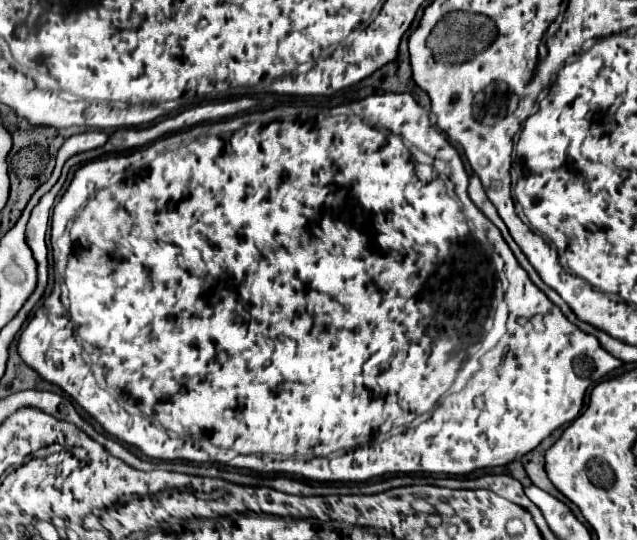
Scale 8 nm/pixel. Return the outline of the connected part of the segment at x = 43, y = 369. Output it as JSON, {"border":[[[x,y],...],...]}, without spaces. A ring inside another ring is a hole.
{"border":[[[373,94],[373,96],[367,96],[367,98],[359,100],[359,102],[351,102],[351,104],[347,106],[347,108],[351,108],[351,114],[333,114],[331,110],[325,110],[325,112],[323,112],[321,108],[315,108],[315,106],[299,106],[299,108],[295,108],[293,112],[289,112],[288,114],[289,109],[286,107],[288,106],[280,105],[266,110],[254,110],[247,112],[247,114],[241,114],[241,116],[237,116],[237,118],[229,118],[229,120],[215,122],[215,124],[199,124],[195,126],[195,128],[187,130],[187,132],[179,132],[179,134],[167,136],[167,138],[157,140],[157,142],[153,142],[153,144],[149,144],[149,146],[145,146],[145,148],[139,148],[137,152],[128,153],[129,155],[120,154],[110,156],[106,157],[107,160],[105,160],[105,158],[98,158],[99,160],[97,161],[91,160],[80,166],[78,169],[79,172],[75,172],[75,176],[73,176],[69,188],[65,190],[65,194],[63,194],[61,200],[57,202],[57,206],[55,206],[55,210],[53,210],[53,218],[51,218],[51,240],[54,242],[53,245],[56,253],[68,254],[68,262],[65,271],[65,285],[69,292],[70,319],[74,321],[69,320],[69,314],[67,314],[65,306],[61,304],[60,281],[59,278],[56,277],[51,294],[49,294],[49,296],[43,300],[43,304],[35,310],[33,318],[31,318],[29,324],[23,328],[23,332],[21,332],[19,340],[17,340],[17,352],[19,352],[21,360],[23,360],[29,368],[33,368],[43,380],[47,380],[47,382],[59,386],[63,392],[67,392],[67,394],[69,394],[69,396],[71,396],[71,398],[73,398],[73,400],[75,400],[93,420],[97,420],[97,422],[103,426],[103,430],[107,434],[120,442],[129,444],[129,446],[139,448],[139,450],[141,450],[145,456],[149,456],[149,458],[155,458],[155,460],[187,460],[187,462],[197,462],[197,464],[207,462],[209,456],[200,449],[198,445],[200,443],[197,443],[195,439],[199,438],[200,440],[203,434],[211,436],[211,430],[213,430],[213,444],[215,444],[215,446],[235,450],[235,452],[241,456],[241,458],[239,458],[239,456],[233,458],[231,466],[247,468],[247,470],[255,470],[255,472],[297,474],[297,476],[309,478],[309,480],[313,480],[313,482],[365,482],[365,480],[371,480],[371,478],[375,478],[375,476],[399,474],[399,472],[401,472],[401,474],[427,472],[427,474],[467,476],[467,474],[471,474],[471,472],[475,472],[475,470],[493,468],[493,466],[505,466],[505,464],[513,462],[517,456],[525,456],[525,454],[531,452],[541,440],[545,440],[555,428],[559,428],[559,426],[563,426],[563,424],[567,424],[567,422],[573,422],[573,420],[579,416],[579,410],[581,410],[581,406],[583,406],[583,398],[585,398],[587,388],[589,388],[591,384],[597,384],[599,380],[603,380],[611,370],[619,368],[621,362],[619,362],[615,356],[611,356],[607,350],[603,350],[603,346],[599,346],[599,340],[597,340],[595,336],[585,334],[585,332],[581,332],[575,324],[571,324],[571,322],[565,318],[565,315],[559,307],[554,305],[545,294],[533,284],[529,276],[527,276],[527,272],[519,266],[517,258],[513,256],[513,252],[511,252],[511,248],[509,248],[507,242],[505,242],[502,237],[500,230],[473,202],[471,202],[471,198],[469,198],[469,194],[467,194],[469,174],[467,174],[467,170],[465,170],[465,164],[463,164],[459,152],[455,150],[455,146],[449,144],[449,140],[445,138],[445,134],[439,132],[439,130],[433,126],[431,116],[427,114],[427,110],[421,108],[421,106],[413,100],[411,94]],[[75,186],[81,186],[81,188],[83,188],[83,186],[89,186],[89,188],[85,188],[85,190],[93,190],[93,192],[96,193],[91,196],[85,204],[85,198],[75,196]],[[480,228],[485,228],[482,230],[486,230],[487,238],[491,240],[495,251],[499,252],[501,258],[505,260],[505,274],[507,274],[507,280],[509,280],[509,288],[511,288],[511,290],[507,288],[506,291],[503,292],[501,282],[499,282],[499,276],[497,276],[497,270],[495,270],[495,266],[493,266],[493,262],[491,262],[491,254],[487,254],[487,250],[483,250],[483,246],[479,246],[479,242],[471,242],[471,234],[472,240],[476,241],[475,233],[480,232]],[[491,312],[493,312],[493,327],[483,337],[483,324],[487,322],[487,318],[491,316]],[[479,338],[483,338],[479,349],[480,357],[468,357],[458,371],[455,379],[455,368],[459,366],[459,364],[451,364],[451,350],[453,350],[455,342],[457,342],[457,346],[473,346],[475,340],[479,340]],[[453,380],[455,381],[452,387],[456,387],[456,391],[462,390],[459,394],[453,394],[453,396],[449,396],[443,400],[443,406],[439,406],[439,410],[433,410],[433,406],[437,404],[437,400],[451,388]],[[431,410],[433,410],[433,414],[431,414],[429,420],[425,420],[425,426],[421,424],[421,426],[409,428],[409,424],[411,424],[415,418],[419,418],[421,414],[427,414],[427,412],[431,412]],[[337,450],[345,450],[343,458],[333,458],[333,460],[327,460],[327,458],[311,458],[311,460],[273,460],[273,458],[259,458],[259,454],[283,454],[283,456],[295,456],[295,454],[307,456],[307,454],[311,454],[311,456],[327,456],[327,454],[337,452]]]}

